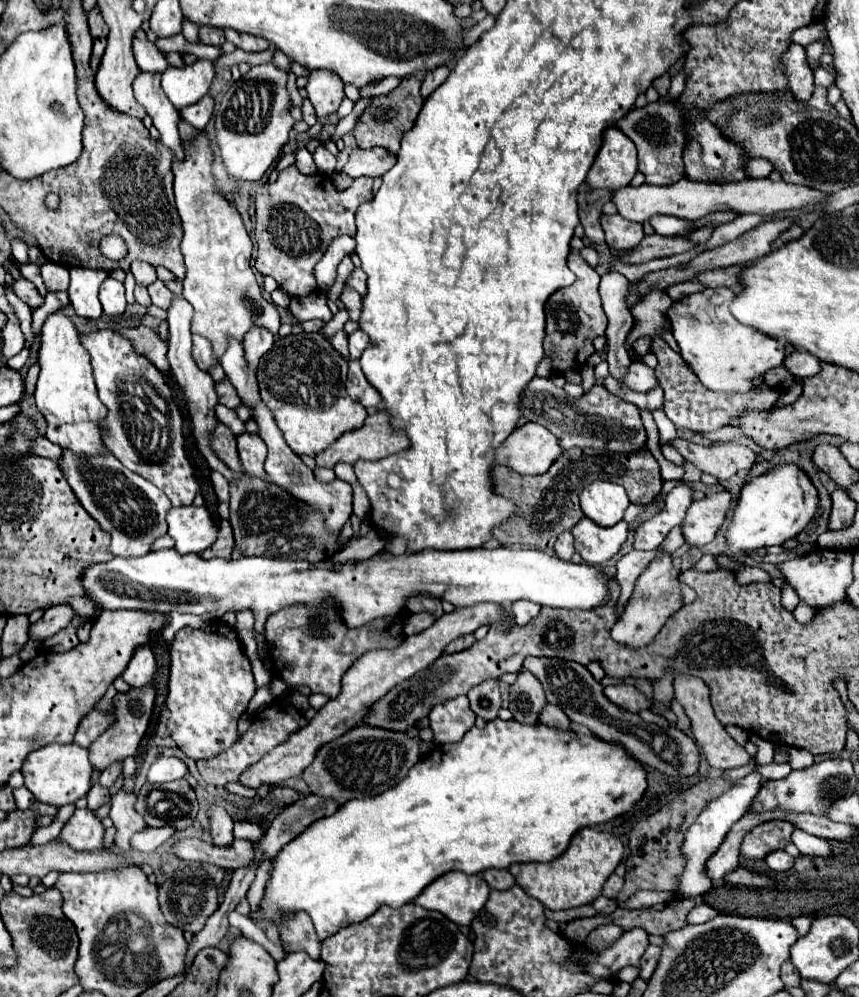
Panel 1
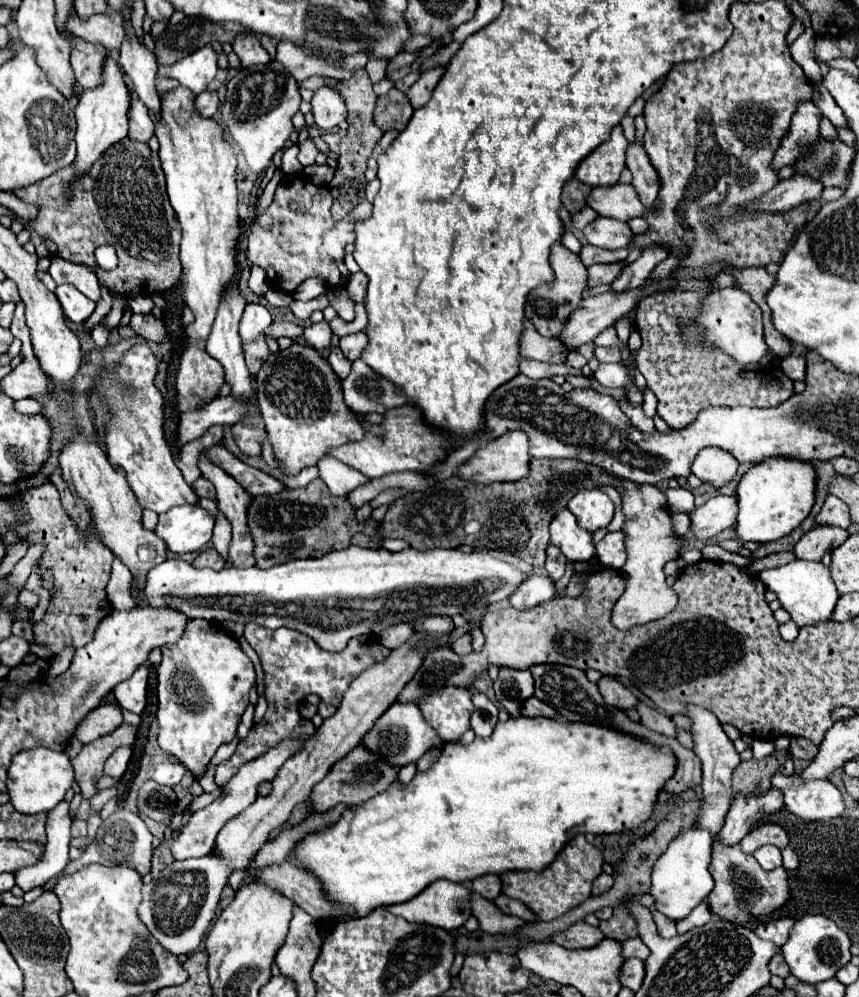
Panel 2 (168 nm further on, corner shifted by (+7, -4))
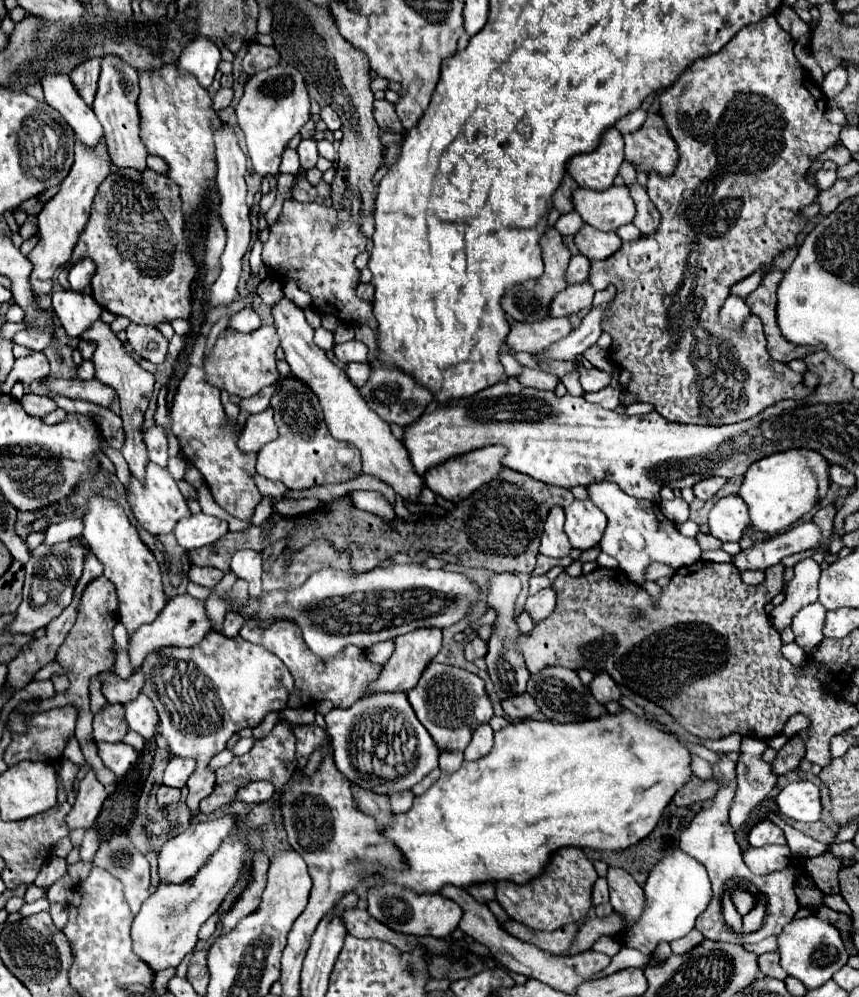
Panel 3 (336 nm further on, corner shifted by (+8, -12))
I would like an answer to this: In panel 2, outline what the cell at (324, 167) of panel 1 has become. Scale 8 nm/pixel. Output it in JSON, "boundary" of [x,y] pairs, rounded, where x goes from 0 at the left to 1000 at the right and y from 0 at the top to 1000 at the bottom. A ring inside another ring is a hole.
{"boundary":[[[357,139],[357,141],[353,141],[350,145],[348,145],[348,163],[353,165],[353,168],[357,168],[357,165],[367,165],[367,157],[369,157],[369,147],[367,147],[367,143],[362,141],[362,139]]]}

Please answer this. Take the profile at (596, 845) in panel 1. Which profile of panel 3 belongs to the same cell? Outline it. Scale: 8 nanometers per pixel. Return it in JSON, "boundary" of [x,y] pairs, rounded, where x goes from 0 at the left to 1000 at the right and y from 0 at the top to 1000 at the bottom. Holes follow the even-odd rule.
{"boundary":[[[654,850],[643,858],[629,880],[610,888],[596,884],[577,886],[577,904],[598,924],[615,928],[622,934],[647,934],[654,928],[671,926],[685,918],[689,910],[689,888],[694,882],[696,876],[675,850]]]}

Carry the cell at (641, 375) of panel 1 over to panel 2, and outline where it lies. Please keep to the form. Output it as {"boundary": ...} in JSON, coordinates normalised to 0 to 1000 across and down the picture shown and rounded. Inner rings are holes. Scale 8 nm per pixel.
{"boundary":[[[700,364],[695,368],[695,372],[690,372],[690,378],[704,388],[725,388],[732,380],[730,370],[728,370],[725,364],[714,364],[714,366]]]}

